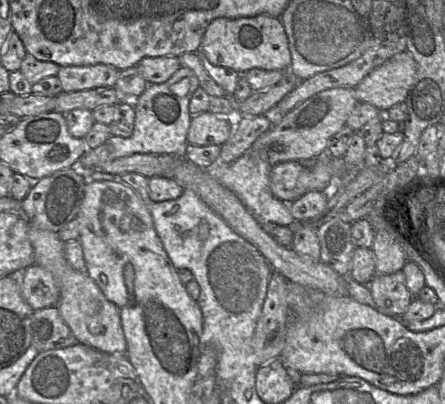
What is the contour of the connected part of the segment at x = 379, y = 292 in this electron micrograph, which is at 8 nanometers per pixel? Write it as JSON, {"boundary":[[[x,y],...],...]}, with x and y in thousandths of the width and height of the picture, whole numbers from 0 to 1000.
{"boundary":[[[903,668],[843,681],[825,708],[845,750],[845,767],[876,785],[901,785],[933,738],[912,708]]]}

